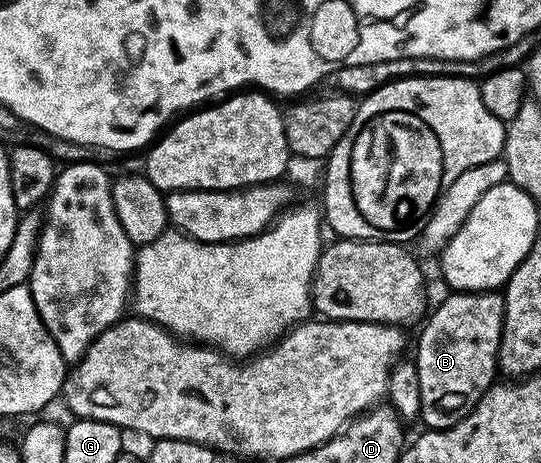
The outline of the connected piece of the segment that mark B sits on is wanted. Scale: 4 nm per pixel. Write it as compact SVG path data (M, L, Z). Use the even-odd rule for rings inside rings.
M460 290L454 291L453 296L449 296L437 309L428 313L427 319L424 321L425 329L421 332L421 337L417 340L417 360L415 359L415 367L418 374L419 384L419 402L421 403L420 423L425 423L426 429L434 428L450 428L460 422L461 419L481 401L482 394L491 387L495 377L498 375L499 369L497 363L497 341L499 339L499 329L501 326L501 313L503 311L503 296L500 291L490 290L488 292L463 292Z

